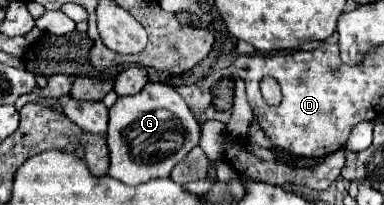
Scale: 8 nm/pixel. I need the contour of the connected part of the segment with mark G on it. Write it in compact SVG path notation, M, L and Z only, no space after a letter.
M149 82L139 94L117 98L117 102L109 108L109 132L107 132L107 148L109 148L109 176L125 182L125 184L143 184L153 178L169 178L173 166L185 158L185 154L199 144L199 124L193 118L185 100L175 92L173 86L165 82Z

